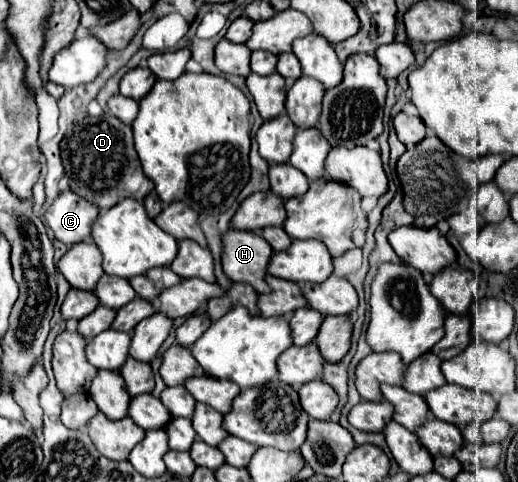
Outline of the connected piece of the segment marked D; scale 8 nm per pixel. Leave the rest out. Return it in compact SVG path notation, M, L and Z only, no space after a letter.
M101 114L97 118L85 116L83 122L73 126L61 140L61 160L71 190L99 208L111 208L127 196L143 200L153 188L153 182L143 174L133 148L131 126L117 120L113 114Z

